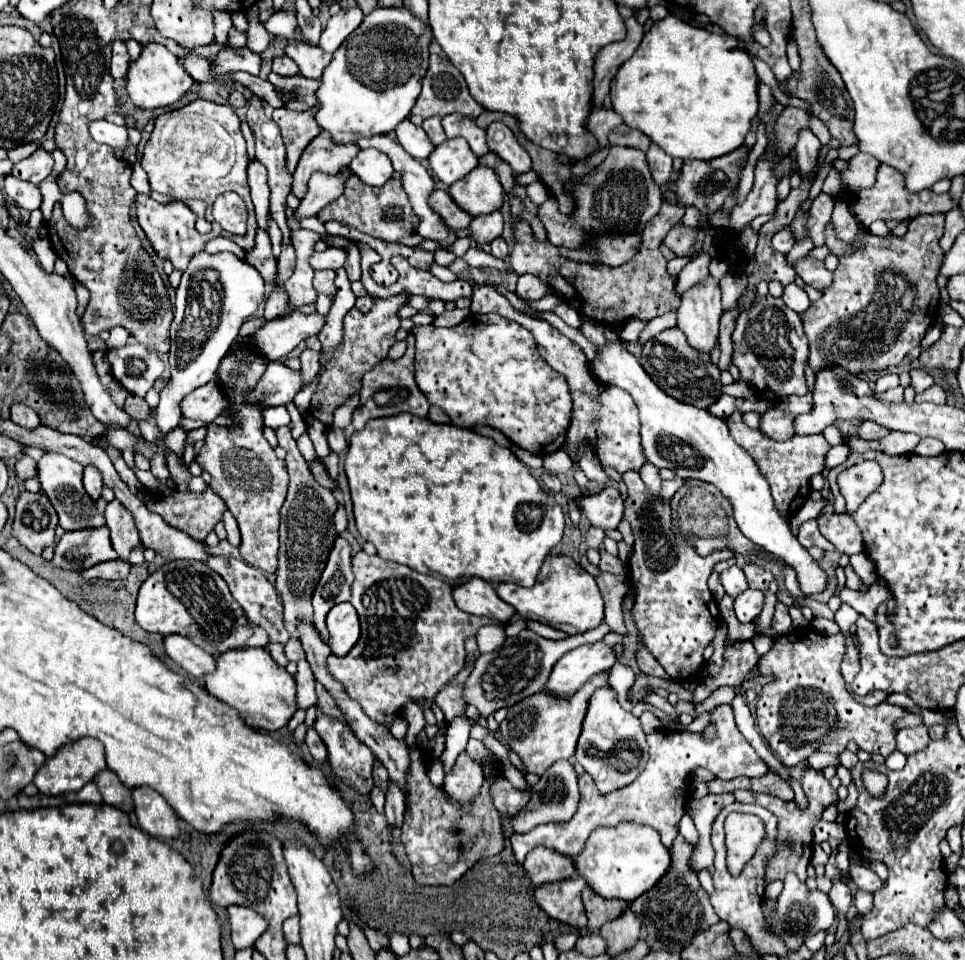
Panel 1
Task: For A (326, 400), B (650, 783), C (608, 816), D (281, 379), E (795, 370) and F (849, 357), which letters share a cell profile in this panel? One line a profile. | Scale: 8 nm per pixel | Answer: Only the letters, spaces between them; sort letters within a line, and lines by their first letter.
A
B C
D
E
F

